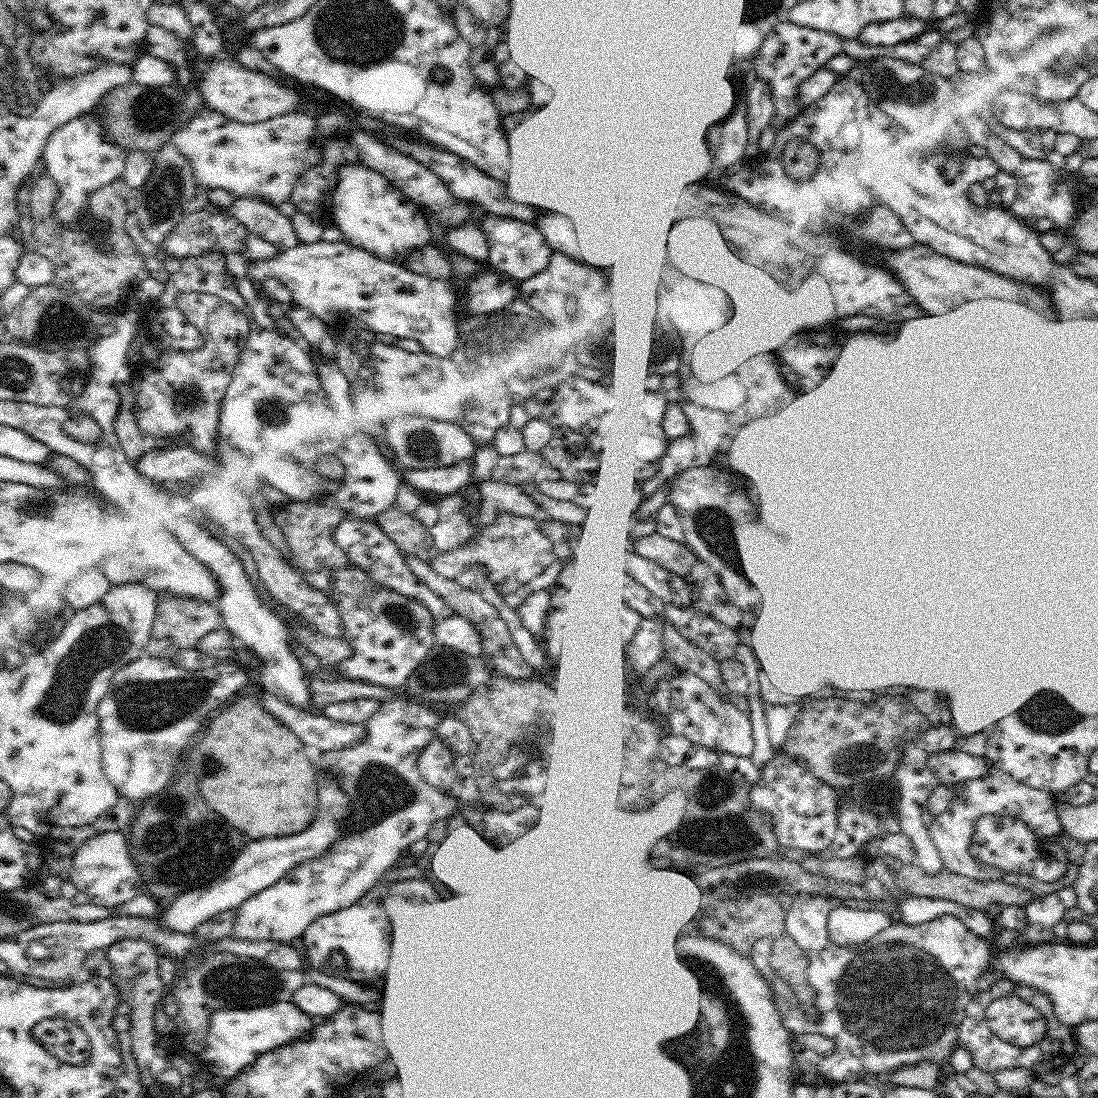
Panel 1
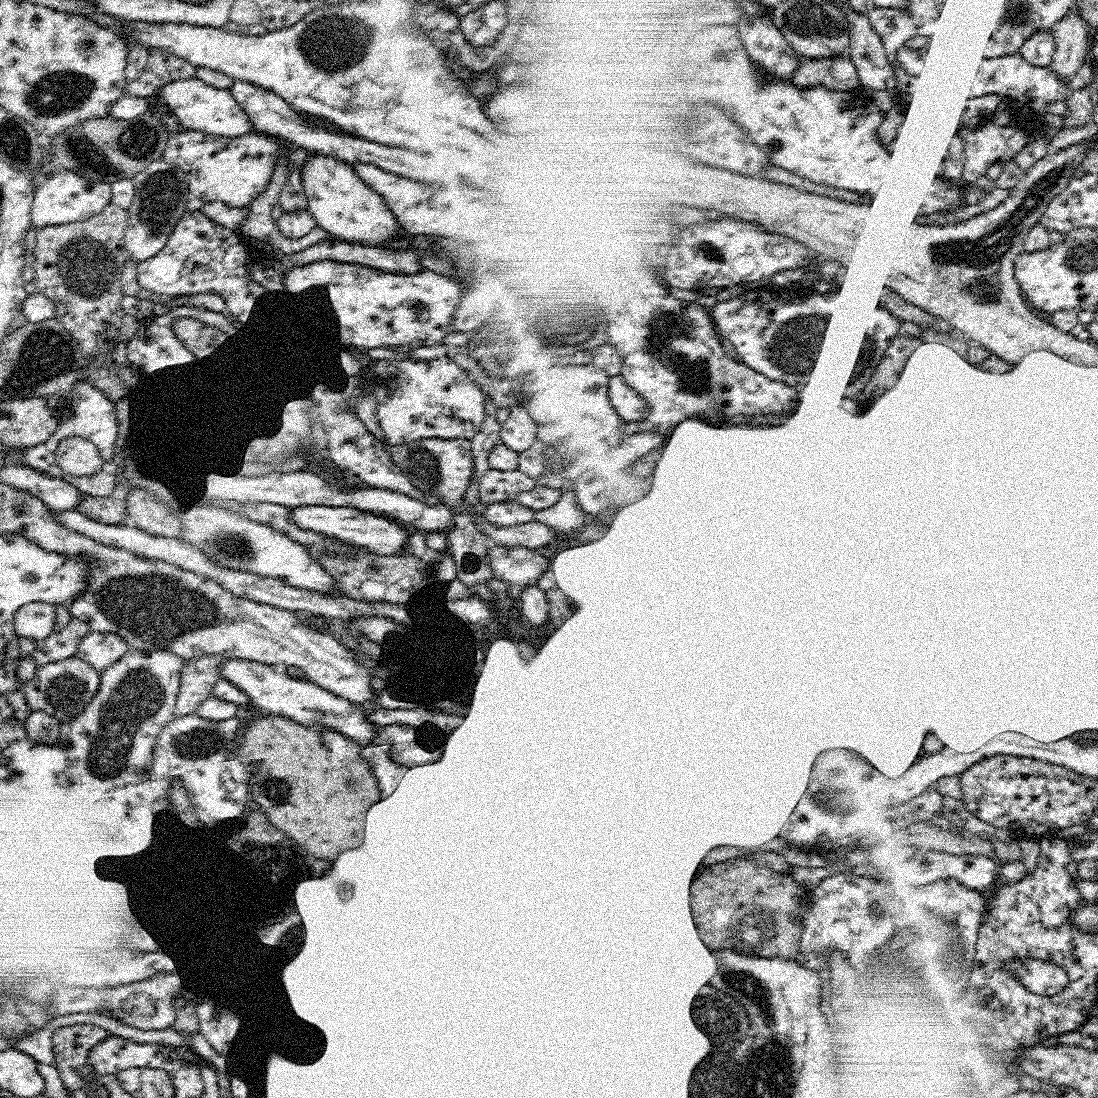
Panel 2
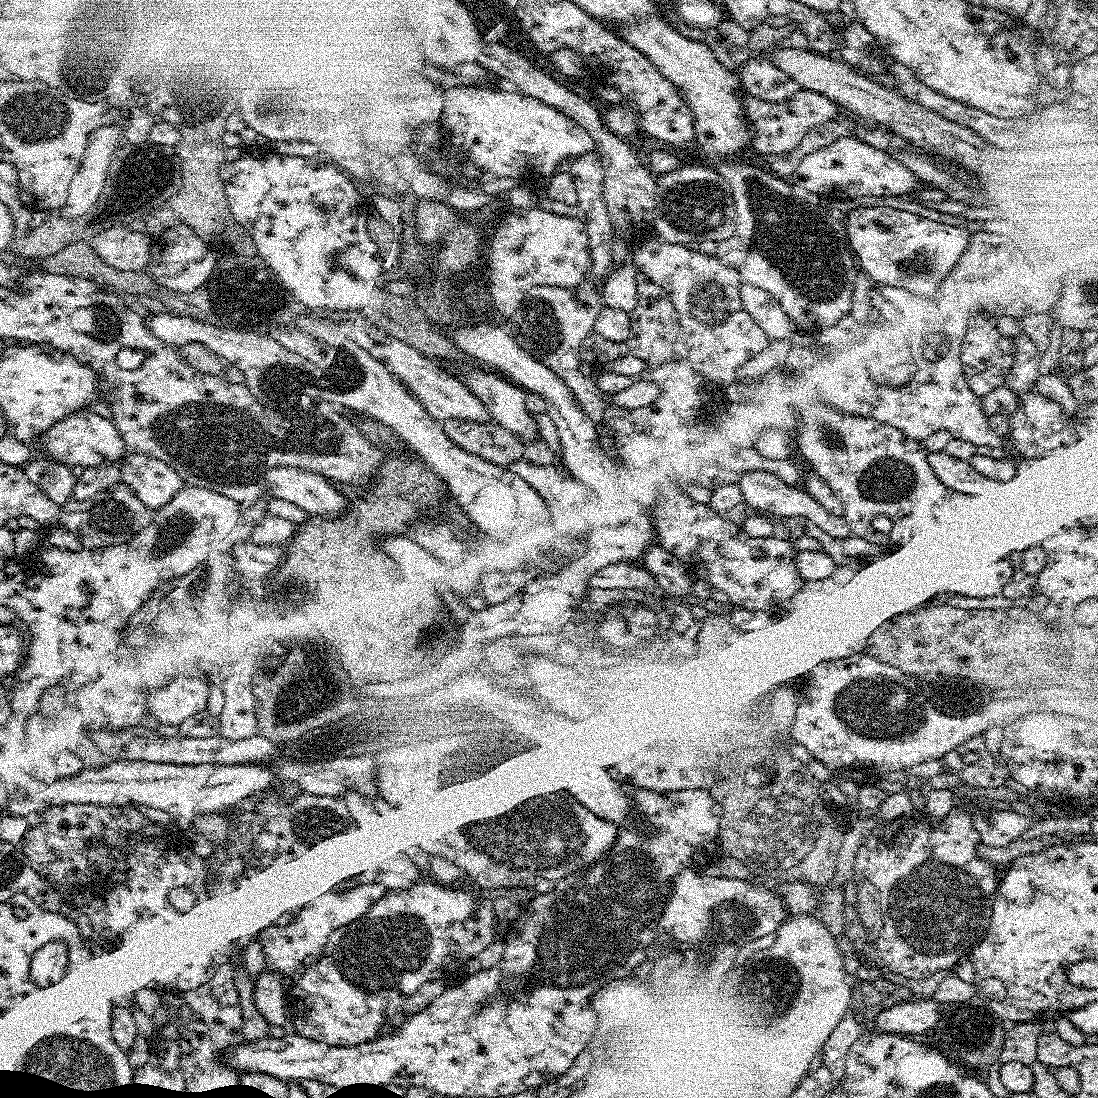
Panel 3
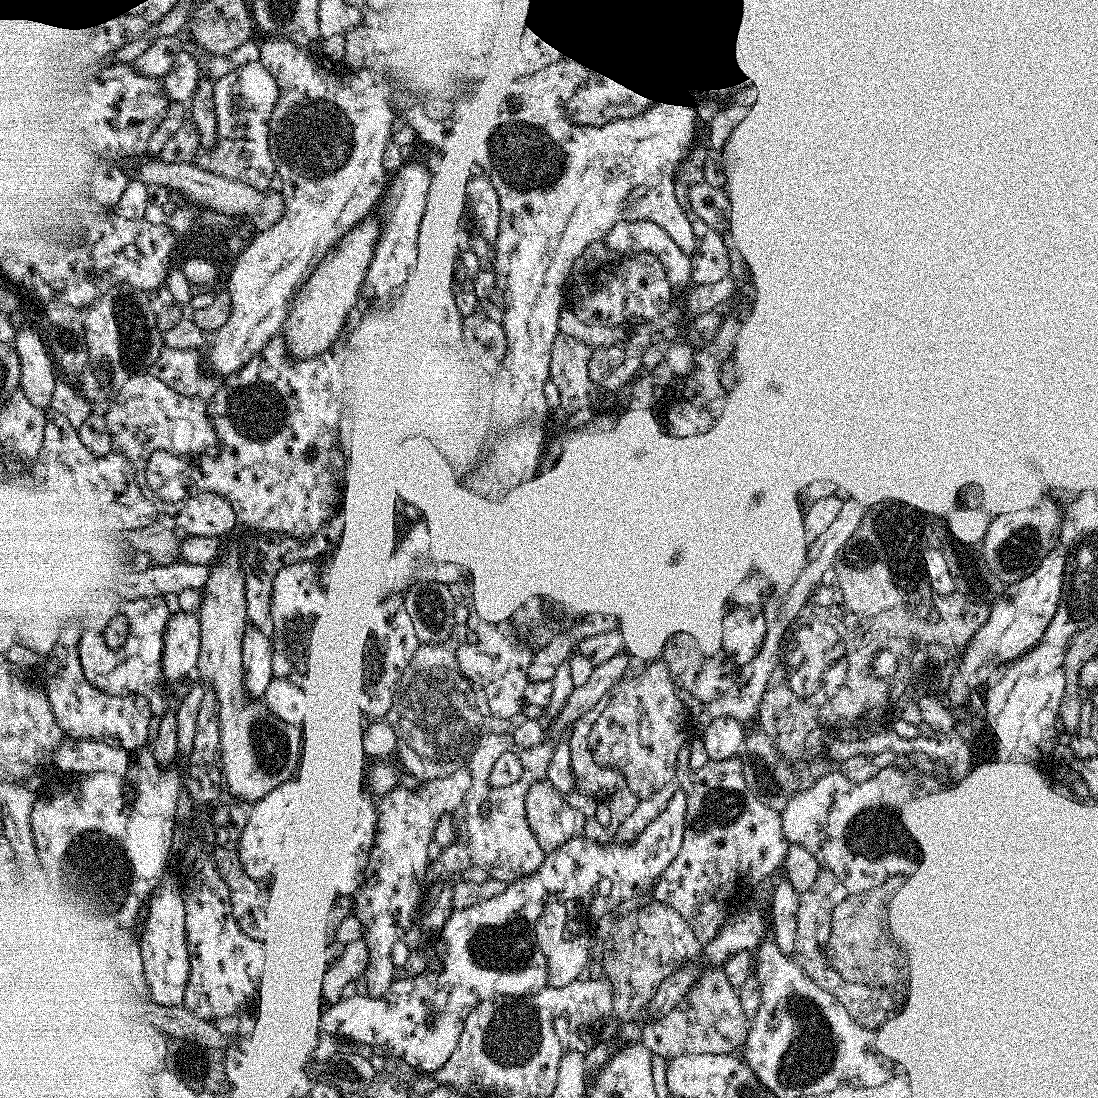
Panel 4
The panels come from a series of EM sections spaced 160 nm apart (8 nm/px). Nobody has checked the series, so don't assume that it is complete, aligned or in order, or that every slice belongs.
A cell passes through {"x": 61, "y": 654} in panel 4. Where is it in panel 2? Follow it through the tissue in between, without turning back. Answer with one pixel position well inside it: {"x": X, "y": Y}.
{"x": 483, "y": 27}

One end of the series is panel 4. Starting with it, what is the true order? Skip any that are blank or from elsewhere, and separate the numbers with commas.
4, 1, 2, 3

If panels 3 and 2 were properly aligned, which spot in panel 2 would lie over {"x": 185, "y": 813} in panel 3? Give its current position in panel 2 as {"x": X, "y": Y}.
{"x": 180, "y": 1027}

